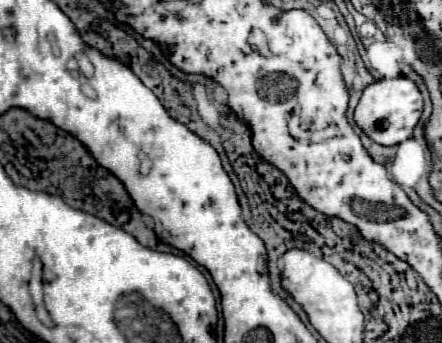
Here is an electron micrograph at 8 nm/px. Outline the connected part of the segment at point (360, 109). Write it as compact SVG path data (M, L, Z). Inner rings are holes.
M406 77L380 79L380 81L370 83L362 91L362 97L354 109L356 125L372 141L376 141L380 145L398 145L398 143L410 139L412 129L416 127L420 115L422 115L422 95L420 95L418 87Z

